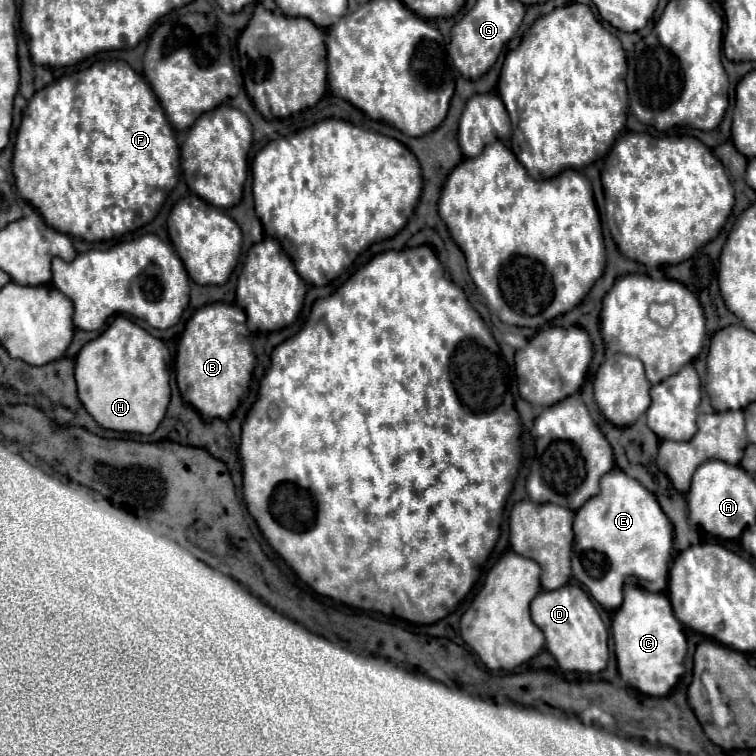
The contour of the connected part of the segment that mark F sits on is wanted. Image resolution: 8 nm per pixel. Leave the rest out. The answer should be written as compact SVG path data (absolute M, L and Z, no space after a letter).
M111 60L96 62L86 69L62 77L52 85L40 89L38 93L34 93L34 97L28 101L28 107L24 111L24 117L22 117L18 135L16 135L14 155L12 155L12 173L14 173L15 187L18 189L18 193L22 193L20 197L26 197L26 201L32 203L42 213L44 221L50 227L54 227L60 233L72 235L72 237L82 237L86 241L106 241L106 239L120 237L128 231L134 231L138 227L150 223L156 217L158 205L164 201L164 191L170 191L178 181L180 163L180 149L176 143L174 131L168 125L164 111L160 109L158 99L152 93L150 85L144 81L144 77L134 73L126 62Z

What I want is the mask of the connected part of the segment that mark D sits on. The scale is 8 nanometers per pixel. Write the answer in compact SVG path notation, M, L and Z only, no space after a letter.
M564 585L556 591L540 591L530 603L532 621L546 637L546 649L556 657L560 669L598 673L608 663L608 631L590 601L588 593L574 585Z

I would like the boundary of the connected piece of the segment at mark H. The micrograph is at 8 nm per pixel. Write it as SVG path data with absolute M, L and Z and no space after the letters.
M116 317L108 329L98 339L86 343L76 357L74 375L82 405L104 429L144 435L154 433L170 401L168 359L170 353L160 339L152 337L130 319Z

